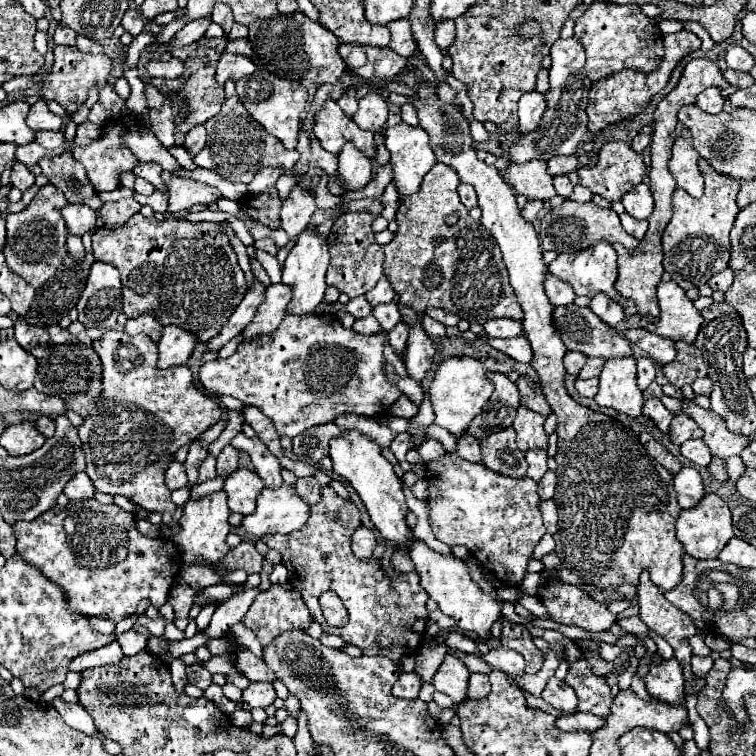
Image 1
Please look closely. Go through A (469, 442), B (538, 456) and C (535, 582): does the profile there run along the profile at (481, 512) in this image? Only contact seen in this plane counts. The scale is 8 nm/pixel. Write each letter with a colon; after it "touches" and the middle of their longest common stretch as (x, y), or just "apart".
A: touches (467, 459)
B: touches (533, 478)
C: touches (522, 579)

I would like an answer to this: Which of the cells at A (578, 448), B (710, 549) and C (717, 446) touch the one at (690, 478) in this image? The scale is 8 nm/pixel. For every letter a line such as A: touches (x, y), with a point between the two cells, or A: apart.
A: touches (676, 493)
B: touches (696, 505)
C: apart

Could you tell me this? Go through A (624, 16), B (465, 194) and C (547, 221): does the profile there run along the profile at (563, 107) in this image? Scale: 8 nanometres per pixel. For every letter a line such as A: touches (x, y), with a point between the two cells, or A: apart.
A: touches (585, 58)
B: apart
C: apart

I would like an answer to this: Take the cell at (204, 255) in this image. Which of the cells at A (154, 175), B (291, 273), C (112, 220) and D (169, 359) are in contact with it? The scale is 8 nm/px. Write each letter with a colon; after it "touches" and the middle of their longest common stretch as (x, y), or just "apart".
A: apart
B: apart
C: touches (122, 224)
D: touches (182, 329)

